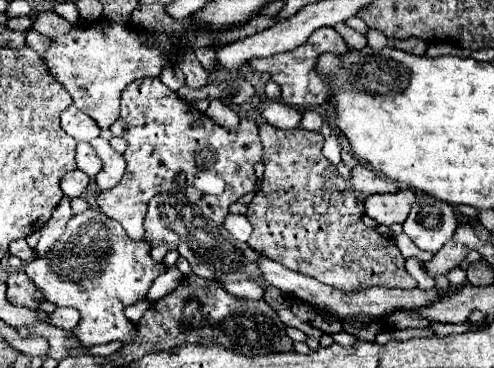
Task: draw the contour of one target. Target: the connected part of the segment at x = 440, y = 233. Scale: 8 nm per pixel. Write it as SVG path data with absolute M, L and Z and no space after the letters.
M416 192L416 202L404 222L404 232L420 250L436 254L452 240L456 228L458 222L450 204L444 204L434 196L424 196L424 192Z

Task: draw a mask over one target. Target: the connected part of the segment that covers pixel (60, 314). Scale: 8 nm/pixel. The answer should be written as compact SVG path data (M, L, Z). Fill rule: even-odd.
M58 308L50 314L50 320L56 322L56 326L62 326L66 330L74 330L76 322L80 322L80 314L74 308Z

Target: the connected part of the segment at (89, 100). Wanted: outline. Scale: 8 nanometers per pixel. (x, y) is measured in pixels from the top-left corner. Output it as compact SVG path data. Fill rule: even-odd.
M104 20L80 26L62 38L52 38L46 50L46 66L50 74L72 96L74 106L88 114L102 130L108 130L120 114L122 90L140 78L158 76L164 58L158 50L146 46L148 38L128 24L110 24Z

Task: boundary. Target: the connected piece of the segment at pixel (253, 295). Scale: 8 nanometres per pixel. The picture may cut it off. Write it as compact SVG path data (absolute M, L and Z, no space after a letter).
M252 280L228 284L228 292L236 294L238 298L248 298L248 300L260 300L262 294L264 294L264 290L256 282L252 282Z

